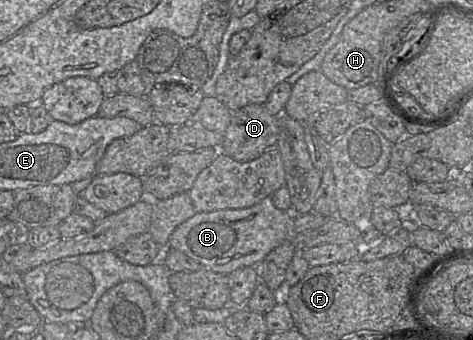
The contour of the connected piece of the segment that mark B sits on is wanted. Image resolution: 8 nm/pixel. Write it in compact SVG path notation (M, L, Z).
M268 196L244 209L197 212L173 231L168 246L191 257L202 268L230 274L239 268L261 263L273 249L293 238L294 213L279 210L274 206L272 196Z

